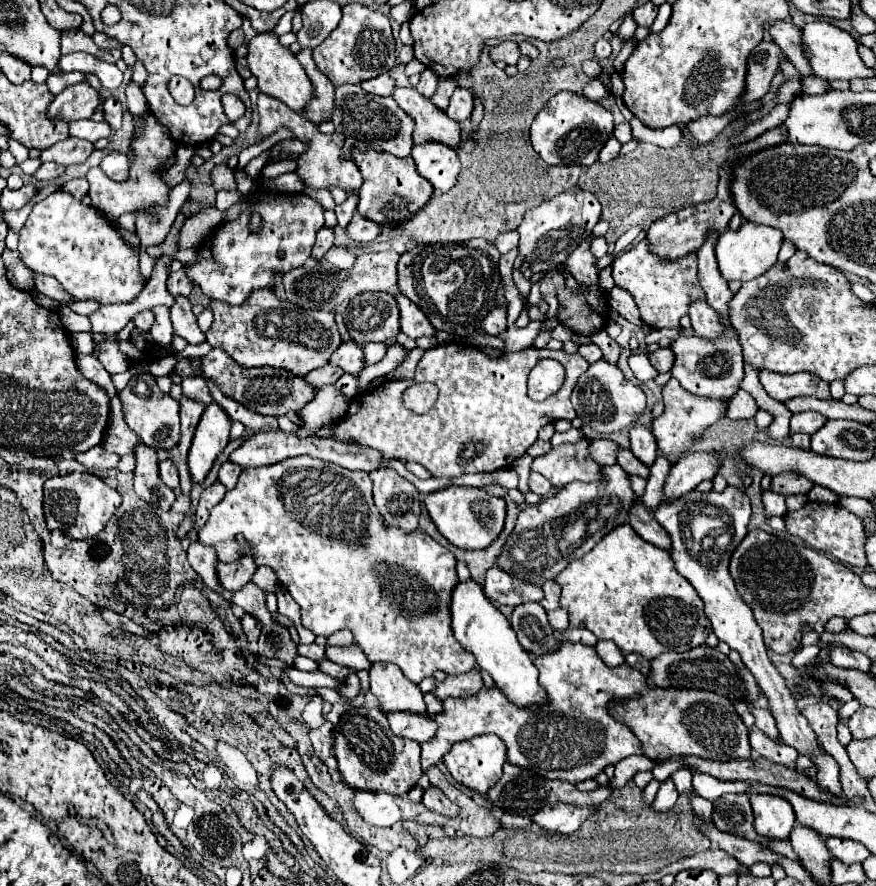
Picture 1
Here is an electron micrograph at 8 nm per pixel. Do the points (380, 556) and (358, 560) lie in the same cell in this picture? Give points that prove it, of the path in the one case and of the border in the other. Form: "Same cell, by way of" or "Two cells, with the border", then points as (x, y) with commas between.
Same cell, by way of (369, 556)

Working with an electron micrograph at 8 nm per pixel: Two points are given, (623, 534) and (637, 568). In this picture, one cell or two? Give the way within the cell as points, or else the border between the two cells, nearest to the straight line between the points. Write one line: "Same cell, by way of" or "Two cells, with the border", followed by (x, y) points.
Same cell, by way of (633, 551)

